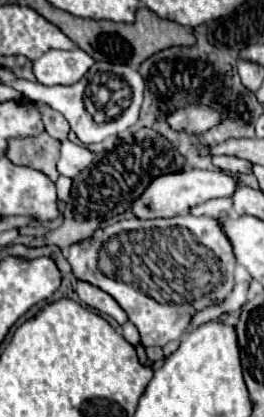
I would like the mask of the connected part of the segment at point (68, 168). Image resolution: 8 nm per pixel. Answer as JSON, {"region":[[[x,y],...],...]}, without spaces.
{"region":[[[64,140],[60,148],[60,160],[58,160],[58,172],[64,176],[80,174],[90,162],[94,160],[94,152],[82,146],[80,142]]]}

